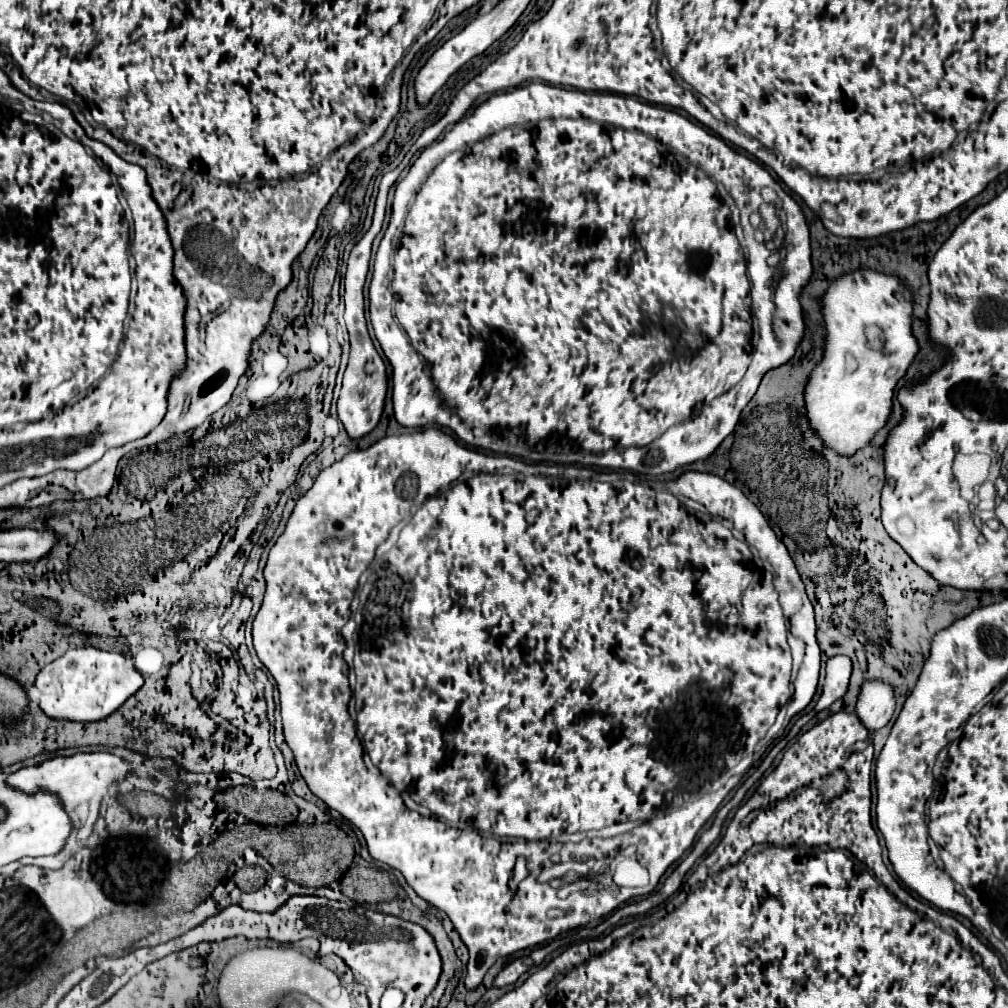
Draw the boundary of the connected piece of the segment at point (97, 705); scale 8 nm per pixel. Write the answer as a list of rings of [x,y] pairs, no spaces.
[[[92,646],[68,650],[52,664],[46,664],[34,682],[34,686],[40,690],[40,708],[50,718],[76,722],[92,722],[110,716],[142,684],[142,676],[126,662],[122,654],[104,652]]]

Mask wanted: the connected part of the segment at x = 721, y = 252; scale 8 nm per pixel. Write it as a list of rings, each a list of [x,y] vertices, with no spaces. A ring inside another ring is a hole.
[[[532,82],[510,92],[498,92],[490,96],[470,116],[462,118],[450,132],[446,132],[438,144],[428,146],[410,166],[408,176],[396,186],[391,220],[381,242],[384,241],[390,244],[388,256],[392,256],[390,264],[394,280],[390,284],[390,278],[386,276],[372,278],[370,318],[384,356],[392,366],[392,400],[398,424],[404,428],[430,428],[438,424],[450,428],[460,440],[474,448],[482,448],[482,438],[486,438],[490,448],[494,448],[490,452],[518,456],[530,460],[532,464],[550,462],[602,466],[614,470],[632,470],[646,476],[660,476],[692,462],[706,460],[734,430],[742,408],[756,394],[764,374],[786,364],[796,354],[804,338],[804,310],[800,304],[800,294],[810,282],[812,262],[810,232],[800,206],[782,190],[782,186],[762,164],[732,150],[723,139],[708,134],[704,128],[680,116],[678,112],[644,104],[633,96],[569,90],[544,82]],[[764,186],[778,190],[778,196],[784,200],[786,228],[790,228],[790,268],[782,278],[782,292],[780,296],[774,294],[774,301],[771,297],[773,288],[769,287],[772,280],[750,278],[748,274],[750,250],[758,250],[762,264],[767,264],[766,256],[770,255],[770,251],[755,240],[754,234],[744,234],[742,216],[736,206],[758,204],[759,210],[762,204],[760,190]],[[728,202],[734,202],[732,208]],[[762,328],[772,328],[772,334],[776,332],[778,342],[774,344],[774,338],[762,340]],[[670,430],[672,440],[666,436],[666,440],[660,442],[664,434],[670,434]]]

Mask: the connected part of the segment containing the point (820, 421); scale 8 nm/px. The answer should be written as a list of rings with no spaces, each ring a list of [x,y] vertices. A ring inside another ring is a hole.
[[[874,270],[838,278],[826,290],[822,304],[828,338],[824,358],[806,388],[808,416],[830,448],[852,456],[886,424],[892,390],[918,352],[912,336],[912,304],[898,278]]]

